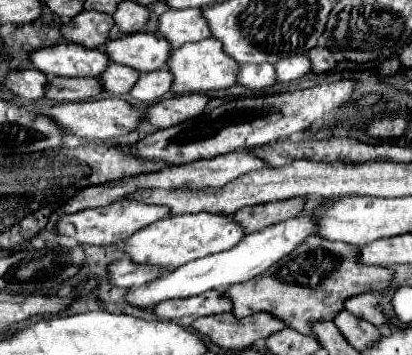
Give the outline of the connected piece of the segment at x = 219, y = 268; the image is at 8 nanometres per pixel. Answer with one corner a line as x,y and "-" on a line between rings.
301,213
291,221
283,221
283,225
273,225
271,229
263,229
263,233
251,233
245,235
233,249
223,251
223,253
215,253
211,257
203,257
199,261
191,261
187,265
181,265
179,269
171,269
165,271
161,277
149,281
147,285
141,285
137,289
131,289
129,293
125,293
125,301
133,307
139,309
151,309
161,301
167,299
185,299
185,297
193,297
199,293
205,293
207,289
213,291
223,291
229,285
235,283
243,283
249,281
251,277
257,277
261,273
265,273
275,261
283,259
287,253
291,253
291,249
295,249
295,245
301,245
305,237
313,235
315,229
315,221
309,213

